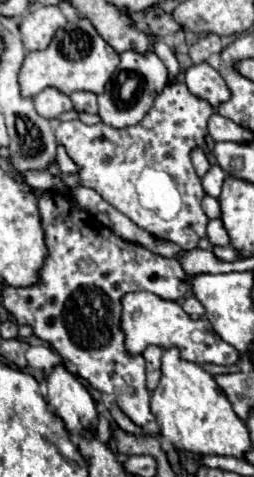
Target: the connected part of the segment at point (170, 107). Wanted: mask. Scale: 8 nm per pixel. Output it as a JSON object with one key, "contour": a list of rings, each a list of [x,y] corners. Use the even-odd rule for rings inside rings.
{"contour":[[[175,80],[167,84],[167,88],[155,98],[155,104],[147,112],[147,116],[135,126],[117,130],[103,122],[87,126],[81,120],[73,120],[73,122],[61,122],[55,130],[55,136],[57,144],[61,144],[69,154],[69,158],[79,166],[79,178],[83,186],[99,192],[105,202],[115,206],[139,228],[151,232],[153,236],[171,240],[183,250],[193,250],[197,248],[197,242],[205,238],[205,228],[209,218],[201,208],[205,190],[201,186],[201,178],[193,168],[191,150],[195,146],[205,144],[207,122],[213,112],[215,108],[211,108],[207,100],[199,100],[195,94],[189,92],[189,88],[181,80]],[[147,166],[167,172],[183,198],[183,208],[179,216],[175,216],[173,220],[163,220],[155,212],[139,204],[135,182],[143,172],[143,168]]]}

